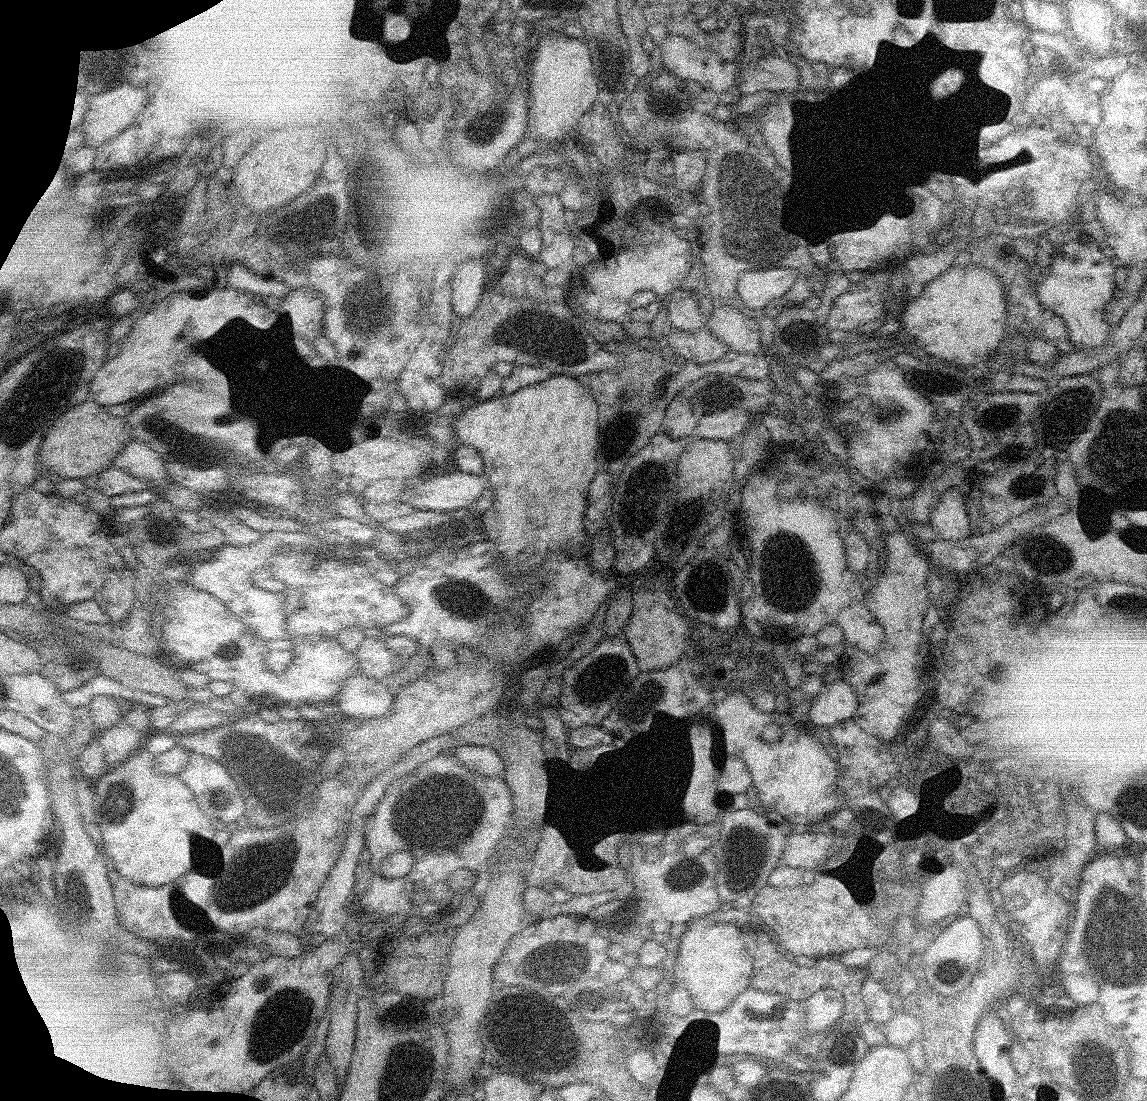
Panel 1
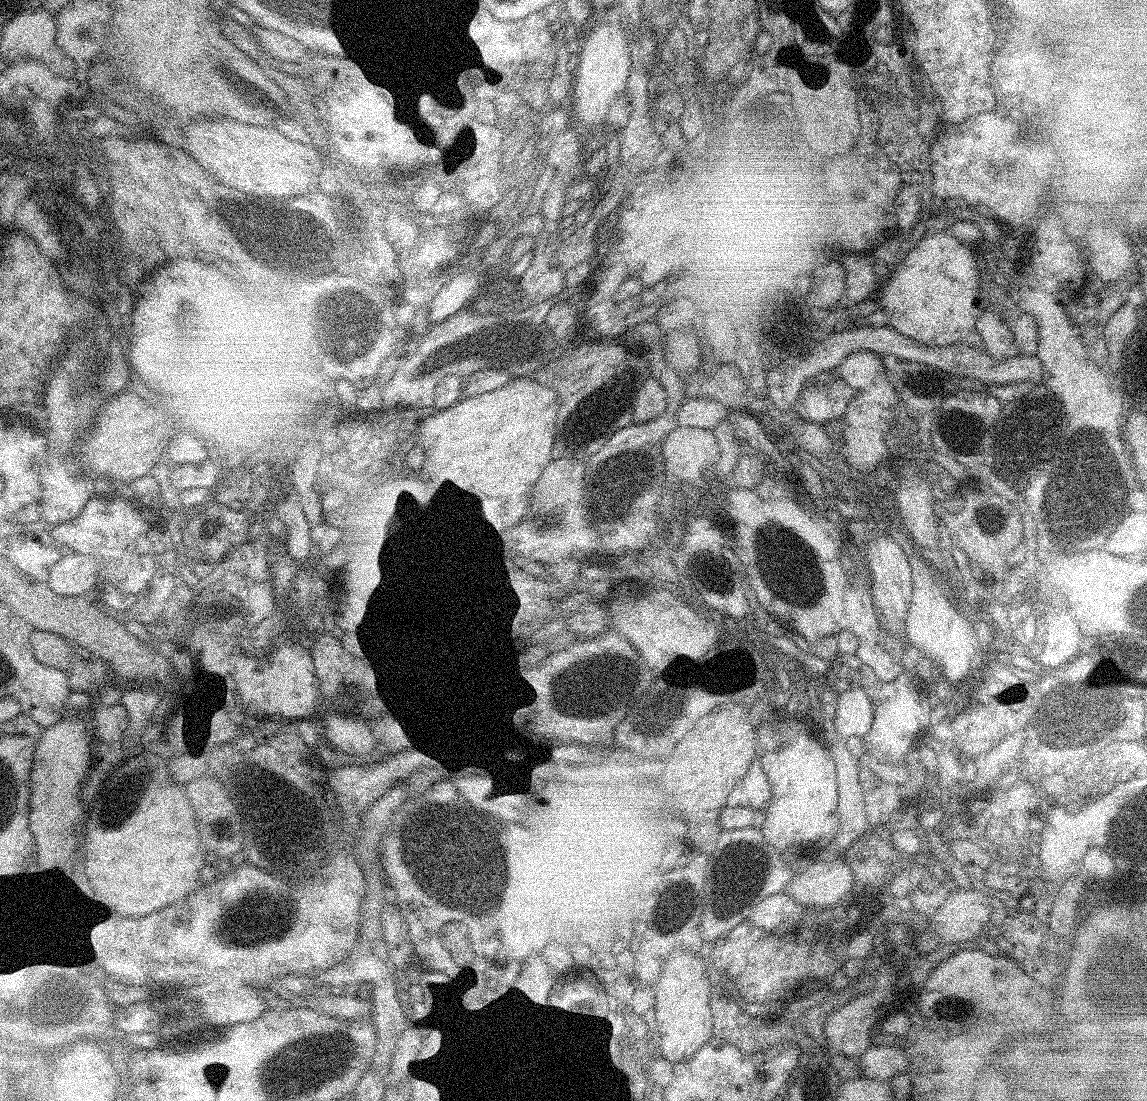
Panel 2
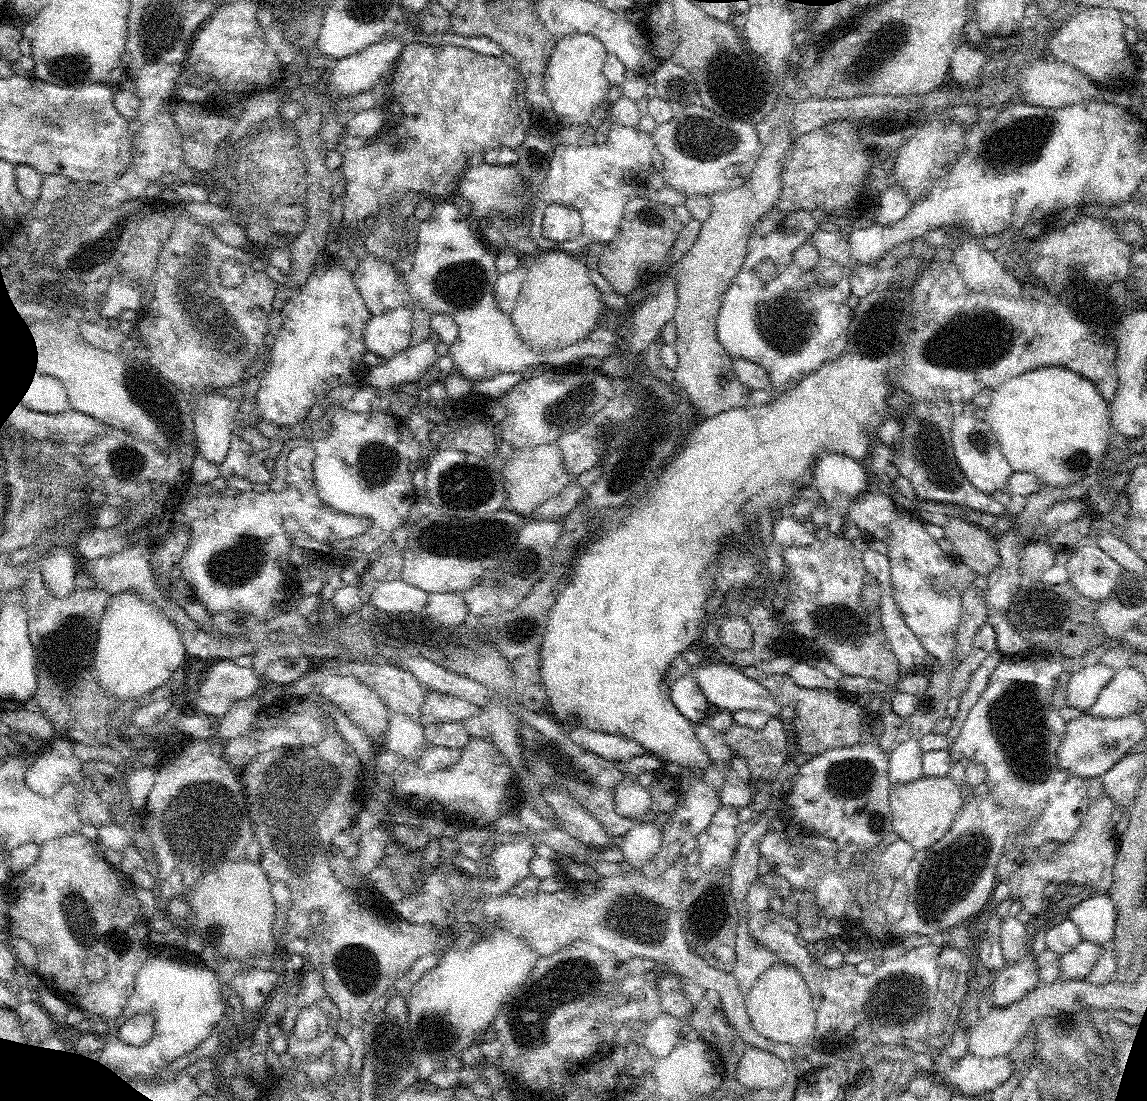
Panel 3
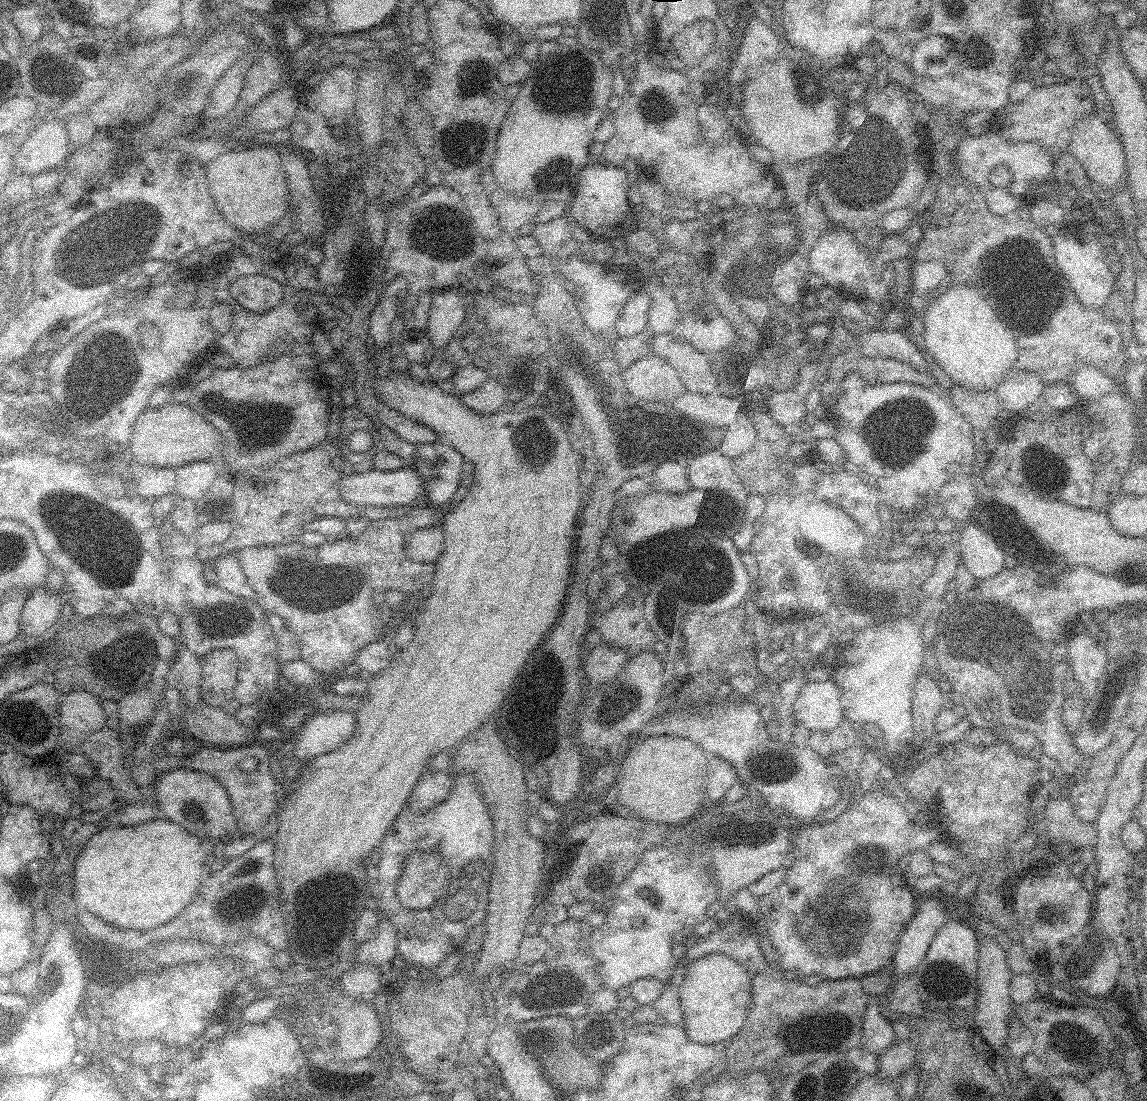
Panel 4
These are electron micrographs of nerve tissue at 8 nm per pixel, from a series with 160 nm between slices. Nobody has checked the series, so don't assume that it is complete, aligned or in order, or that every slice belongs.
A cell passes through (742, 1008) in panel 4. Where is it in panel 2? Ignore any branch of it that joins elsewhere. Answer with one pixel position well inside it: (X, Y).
(682, 996)

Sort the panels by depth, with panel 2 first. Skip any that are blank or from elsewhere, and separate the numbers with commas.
2, 1, 3, 4

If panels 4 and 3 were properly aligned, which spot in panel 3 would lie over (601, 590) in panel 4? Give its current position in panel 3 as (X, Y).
(550, 526)

